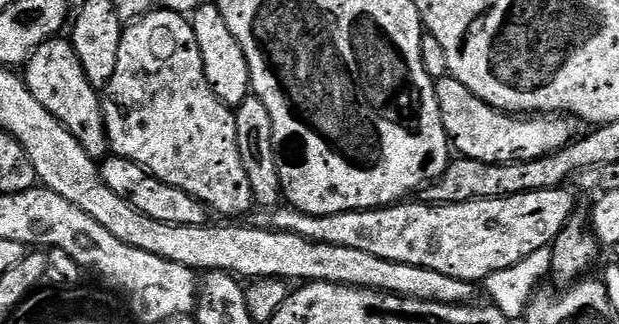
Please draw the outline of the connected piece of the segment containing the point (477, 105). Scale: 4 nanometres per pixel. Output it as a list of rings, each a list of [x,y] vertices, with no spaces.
[[[452,77],[434,80],[434,92],[446,135],[453,150],[463,159],[485,163],[532,161],[564,149],[580,131],[579,120],[562,113],[534,113],[529,117],[519,117],[514,113],[497,111],[480,101],[468,85],[460,85],[460,81]]]

